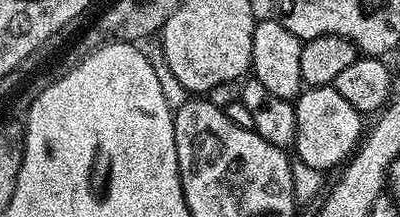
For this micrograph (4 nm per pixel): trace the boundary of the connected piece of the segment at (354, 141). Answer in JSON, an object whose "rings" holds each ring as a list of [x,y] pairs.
{"rings":[[[322,85],[316,89],[304,88],[293,104],[297,115],[294,156],[309,163],[309,167],[317,167],[324,171],[335,168],[338,170],[359,148],[365,133],[364,118],[329,85]]]}

